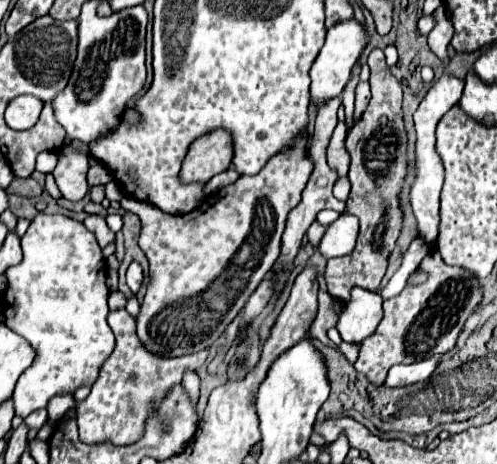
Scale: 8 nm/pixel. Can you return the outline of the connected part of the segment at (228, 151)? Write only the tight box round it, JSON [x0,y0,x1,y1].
[180,129,234,183]

